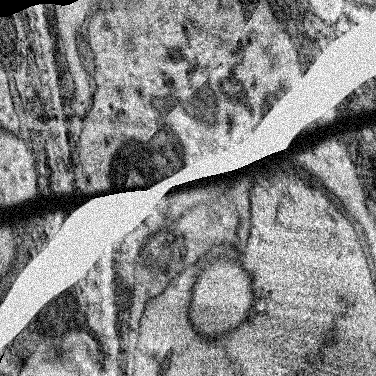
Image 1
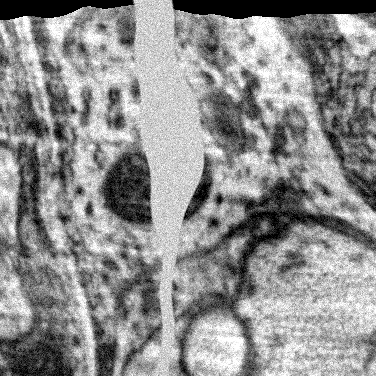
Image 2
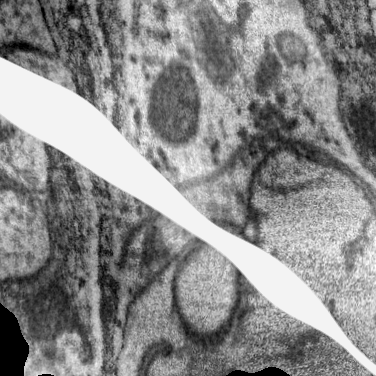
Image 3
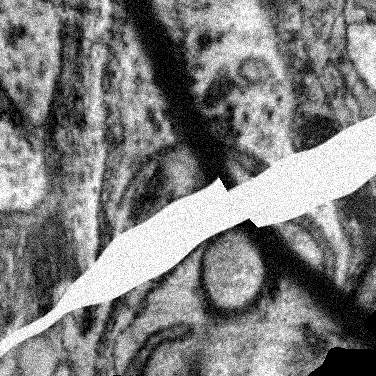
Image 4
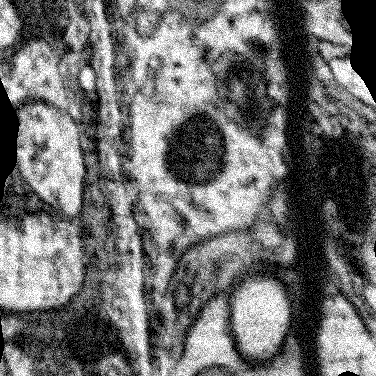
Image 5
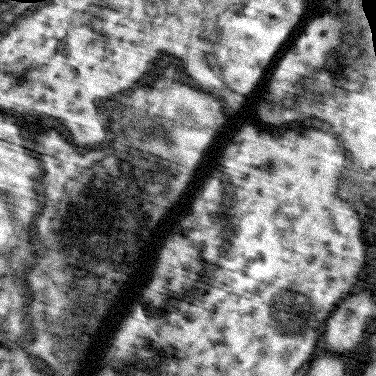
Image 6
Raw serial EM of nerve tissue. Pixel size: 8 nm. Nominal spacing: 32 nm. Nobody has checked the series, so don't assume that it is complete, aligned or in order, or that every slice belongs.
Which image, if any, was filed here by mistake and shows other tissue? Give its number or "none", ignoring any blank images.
6

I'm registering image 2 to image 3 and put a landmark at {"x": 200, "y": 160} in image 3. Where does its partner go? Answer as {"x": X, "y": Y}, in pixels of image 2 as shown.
{"x": 195, "y": 233}

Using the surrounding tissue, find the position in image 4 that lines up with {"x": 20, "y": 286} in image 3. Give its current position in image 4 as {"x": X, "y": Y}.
{"x": 20, "y": 219}

